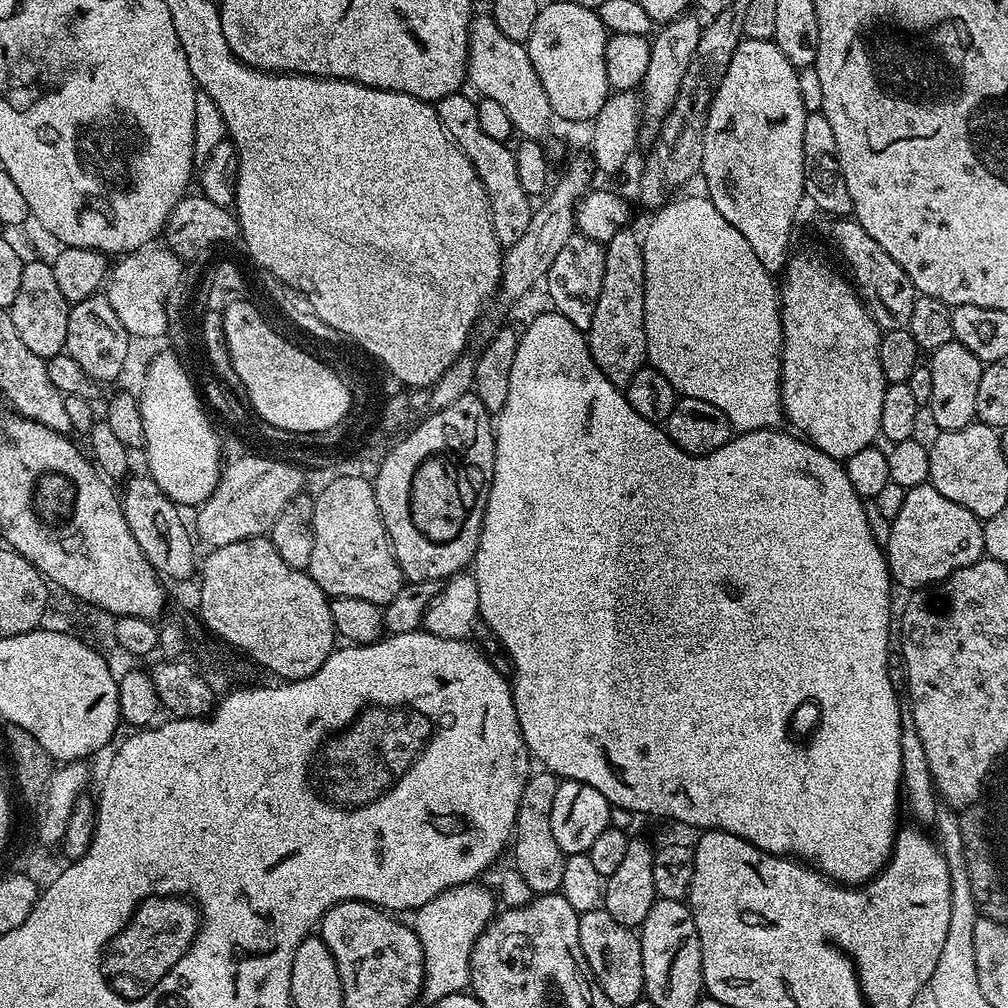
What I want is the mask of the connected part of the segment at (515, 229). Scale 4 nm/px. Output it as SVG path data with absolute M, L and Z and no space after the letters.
M459 91L446 94L446 98L442 98L435 105L435 109L440 115L442 126L448 132L448 137L464 151L466 158L470 158L488 195L494 234L498 238L501 249L507 250L522 238L529 227L534 204L526 194L526 190L522 190L522 182L518 182L515 151L507 143L495 141L482 130L481 123L478 122L476 106L477 102L464 97Z

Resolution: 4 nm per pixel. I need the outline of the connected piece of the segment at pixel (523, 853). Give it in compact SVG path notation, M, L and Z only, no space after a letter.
M533 771L529 775L526 786L522 790L522 798L518 802L518 814L516 815L516 826L514 839L510 844L510 853L514 859L514 866L526 886L530 886L533 894L545 892L559 892L562 886L562 866L566 854L558 846L554 838L554 829L550 827L550 810L554 810L554 794L558 777L550 771Z

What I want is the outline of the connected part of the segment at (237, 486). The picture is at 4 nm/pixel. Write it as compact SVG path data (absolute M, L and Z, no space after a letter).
M240 460L240 464L232 464L232 468L224 467L220 473L218 486L210 494L210 498L199 505L196 516L196 528L194 524L194 536L197 541L208 544L209 549L230 546L230 542L242 542L246 538L254 538L271 533L274 526L276 512L280 506L300 486L300 476L288 468L277 464L264 463L263 460Z

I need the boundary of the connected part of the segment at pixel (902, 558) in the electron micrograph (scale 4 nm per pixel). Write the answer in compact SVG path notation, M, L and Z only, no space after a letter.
M931 483L919 484L905 491L902 498L902 510L891 521L892 529L886 547L888 571L892 573L893 581L907 590L924 590L935 586L940 581L954 574L954 570L962 570L962 566L970 566L975 560L985 555L984 525L966 506L958 506L958 502L950 502L946 494L938 494Z

